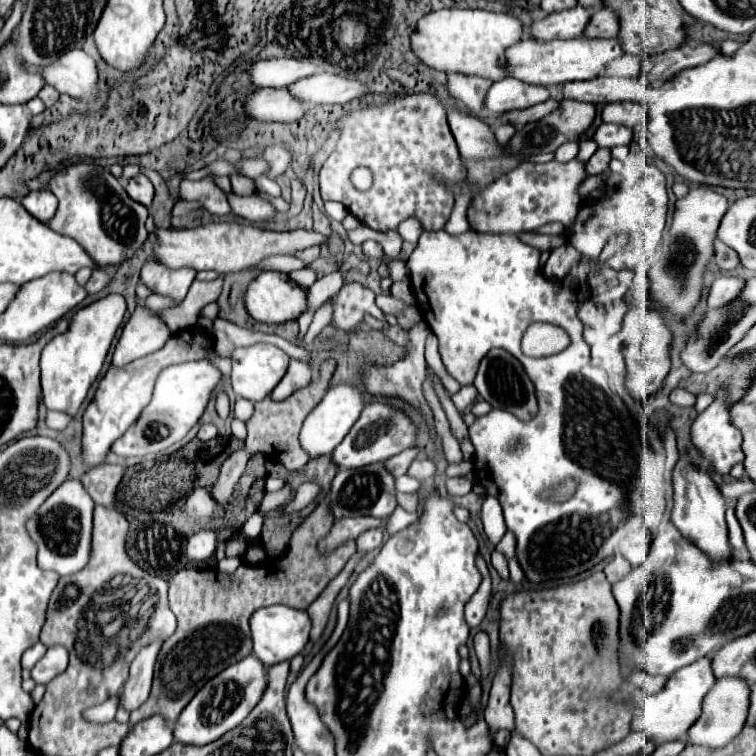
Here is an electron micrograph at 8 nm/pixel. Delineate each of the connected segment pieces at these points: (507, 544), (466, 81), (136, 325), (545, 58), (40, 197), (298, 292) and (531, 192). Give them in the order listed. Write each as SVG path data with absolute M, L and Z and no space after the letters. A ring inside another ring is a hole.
M507 531L507 533L505 533L505 537L499 541L497 549L499 549L501 553L505 553L505 557L507 557L507 559L511 559L511 557L515 555L515 535L513 535L511 531Z
M449 75L449 93L465 103L469 113L477 115L485 109L485 95L493 85L491 79L481 77L465 77L465 75Z
M137 305L117 341L113 365L125 365L137 357L155 353L165 345L169 337L171 329L165 325L161 315L149 307Z
M521 39L513 47L505 51L507 61L507 73L509 77L515 77L523 83L553 87L567 81L587 81L599 75L599 71L605 67L607 61L621 57L623 49L617 39L555 39L549 43L537 43L535 39Z
M29 191L29 193L23 197L21 205L23 205L35 219L39 219L41 223L49 221L49 219L55 215L55 211L57 211L57 199L55 199L55 195L53 195L51 191Z
M263 271L249 283L245 305L257 321L287 323L299 319L307 309L307 289L299 287L287 273Z
M579 161L569 163L521 163L517 169L501 175L495 183L489 183L481 195L475 195L467 209L467 221L473 231L479 233L521 233L535 231L545 223L559 221L569 227L579 211L581 197L577 195L579 181L583 181L585 165Z

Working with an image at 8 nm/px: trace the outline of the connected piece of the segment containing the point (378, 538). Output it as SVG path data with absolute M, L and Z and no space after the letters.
M373 529L373 531L365 531L357 537L357 553L371 553L375 551L379 545L383 543L383 531L381 529Z

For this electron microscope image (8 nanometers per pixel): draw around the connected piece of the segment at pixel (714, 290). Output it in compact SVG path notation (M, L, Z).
M719 277L713 281L713 285L709 287L709 295L707 295L707 305L709 307L723 307L725 303L729 303L731 299L737 297L737 291L741 291L741 283L745 283L739 277Z

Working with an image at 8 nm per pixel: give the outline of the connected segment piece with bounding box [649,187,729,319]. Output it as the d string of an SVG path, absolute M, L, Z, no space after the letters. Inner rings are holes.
M691 187L687 197L677 201L677 209L673 215L673 223L665 237L663 257L651 267L651 297L671 309L677 317L685 319L701 295L701 277L707 261L713 257L713 239L719 227L721 217L727 211L727 199L715 193L711 187Z

